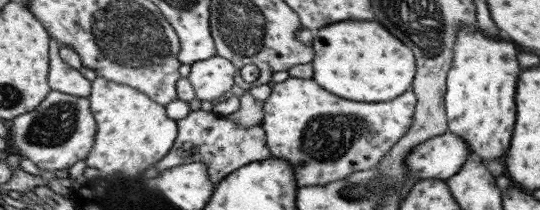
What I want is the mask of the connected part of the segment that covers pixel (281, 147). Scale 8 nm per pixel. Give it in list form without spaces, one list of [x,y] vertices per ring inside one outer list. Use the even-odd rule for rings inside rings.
[[[289,77],[284,82],[272,84],[271,94],[263,103],[261,125],[265,132],[266,145],[273,157],[291,163],[297,187],[321,186],[378,165],[379,161],[412,127],[416,102],[414,91],[410,89],[392,101],[356,103],[324,91],[312,79]]]

